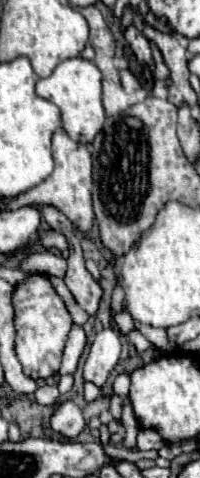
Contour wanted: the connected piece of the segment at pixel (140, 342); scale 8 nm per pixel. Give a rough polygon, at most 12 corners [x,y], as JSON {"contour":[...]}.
{"contour":[[137,330],[125,334],[129,344],[137,348],[137,352],[145,352],[149,342]]}

